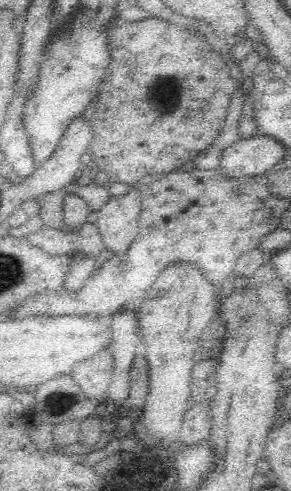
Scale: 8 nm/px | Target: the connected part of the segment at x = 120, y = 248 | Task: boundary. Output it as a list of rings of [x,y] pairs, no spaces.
[[[135,187],[119,197],[112,197],[97,216],[97,227],[108,253],[123,257],[138,234],[141,193]]]

